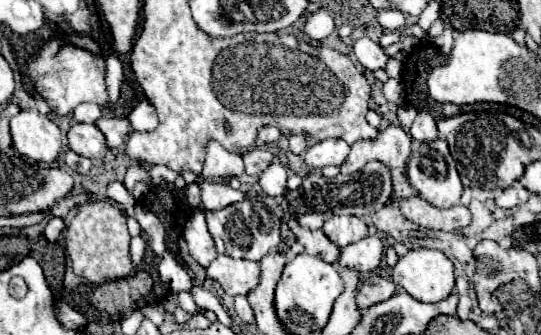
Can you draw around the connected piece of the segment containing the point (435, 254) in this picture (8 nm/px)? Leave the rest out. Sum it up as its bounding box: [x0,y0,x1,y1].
[392,248,456,302]

